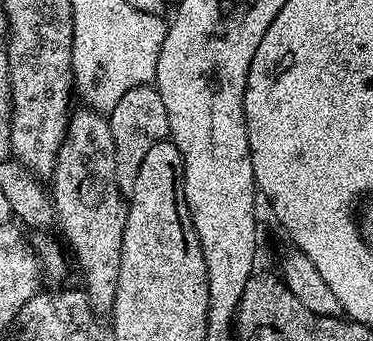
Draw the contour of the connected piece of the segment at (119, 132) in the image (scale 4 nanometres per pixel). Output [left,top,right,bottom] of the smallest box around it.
[107,84,169,194]

